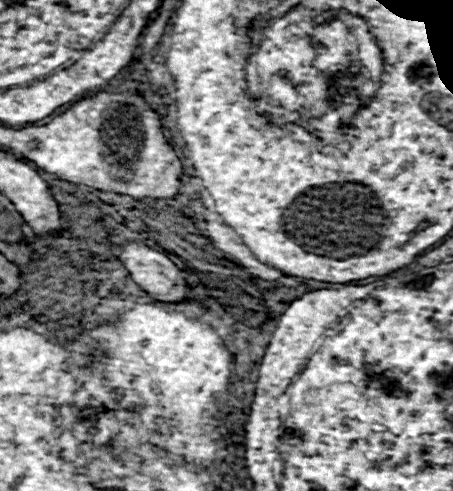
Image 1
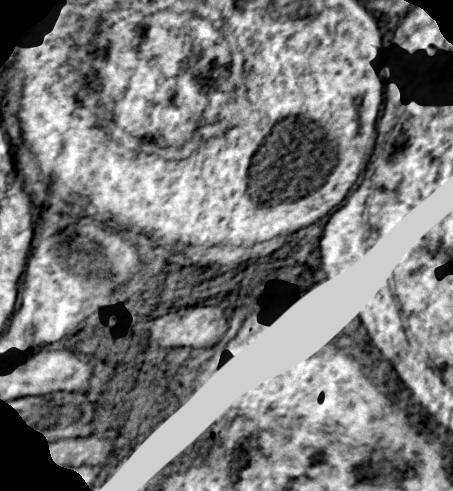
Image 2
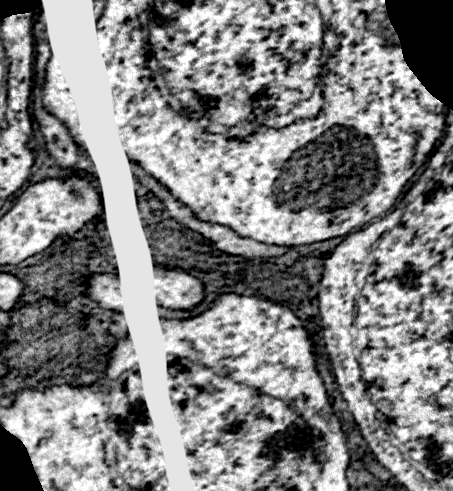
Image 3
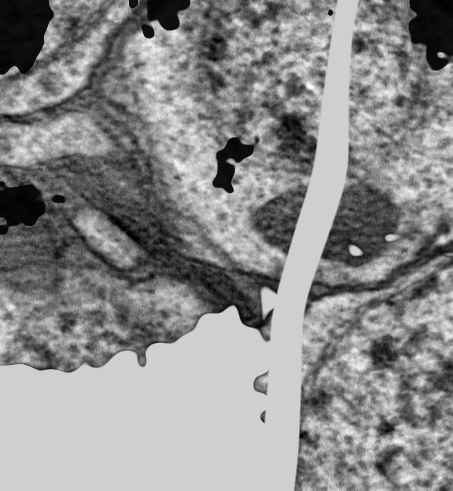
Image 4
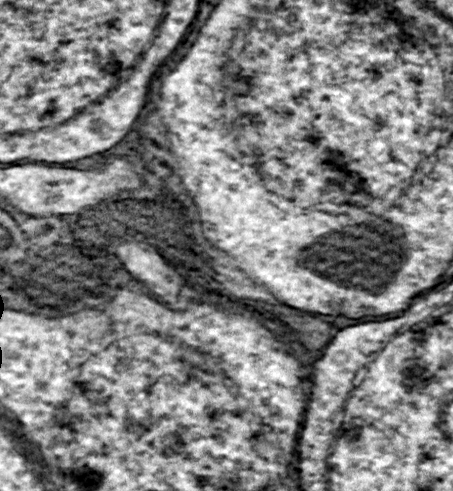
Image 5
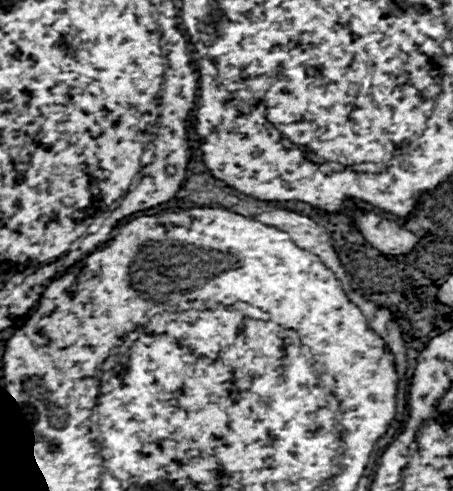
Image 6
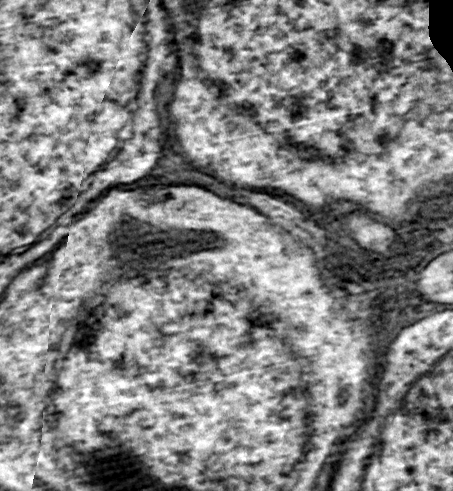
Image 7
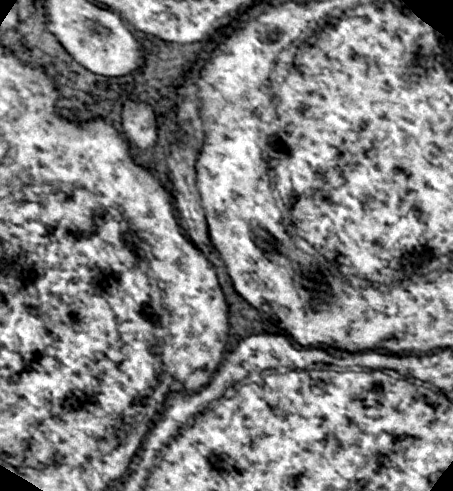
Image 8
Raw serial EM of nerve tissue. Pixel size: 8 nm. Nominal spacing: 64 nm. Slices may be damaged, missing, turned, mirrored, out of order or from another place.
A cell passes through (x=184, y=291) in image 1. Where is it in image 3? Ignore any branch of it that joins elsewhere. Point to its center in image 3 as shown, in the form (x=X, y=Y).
(x=175, y=290)

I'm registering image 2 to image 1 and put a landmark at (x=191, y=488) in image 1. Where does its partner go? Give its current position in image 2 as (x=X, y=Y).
(x=427, y=487)

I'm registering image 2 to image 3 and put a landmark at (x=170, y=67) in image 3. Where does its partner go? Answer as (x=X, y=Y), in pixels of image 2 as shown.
(x=108, y=120)

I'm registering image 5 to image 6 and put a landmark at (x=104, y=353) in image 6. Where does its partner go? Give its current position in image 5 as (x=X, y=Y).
(x=436, y=186)

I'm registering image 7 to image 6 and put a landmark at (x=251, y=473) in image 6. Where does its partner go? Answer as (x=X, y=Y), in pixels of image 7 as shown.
(x=212, y=453)

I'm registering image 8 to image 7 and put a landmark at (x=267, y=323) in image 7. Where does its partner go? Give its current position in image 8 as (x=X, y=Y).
(x=277, y=141)

